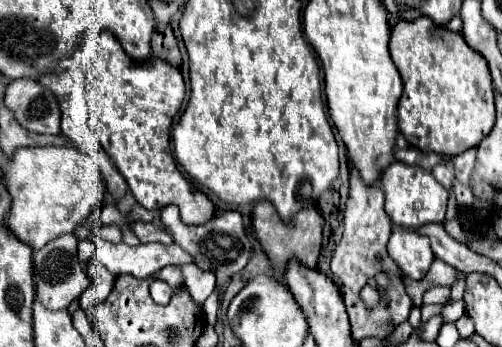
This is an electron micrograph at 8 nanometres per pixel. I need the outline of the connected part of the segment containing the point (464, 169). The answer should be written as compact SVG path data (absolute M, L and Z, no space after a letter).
M476 149L464 151L464 153L456 155L454 159L456 159L454 167L458 167L458 171L456 171L456 179L460 179L464 185L470 185L470 175L472 175L474 161L476 161Z

